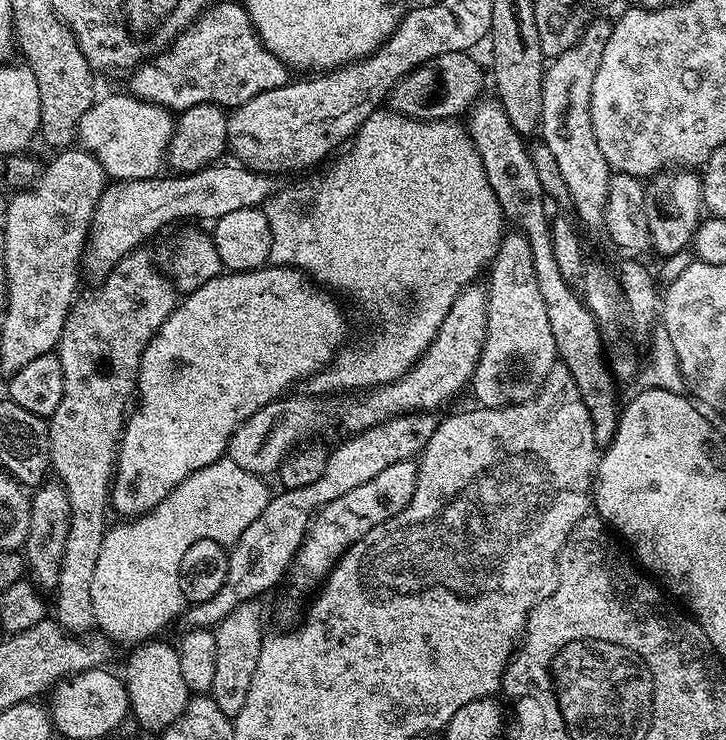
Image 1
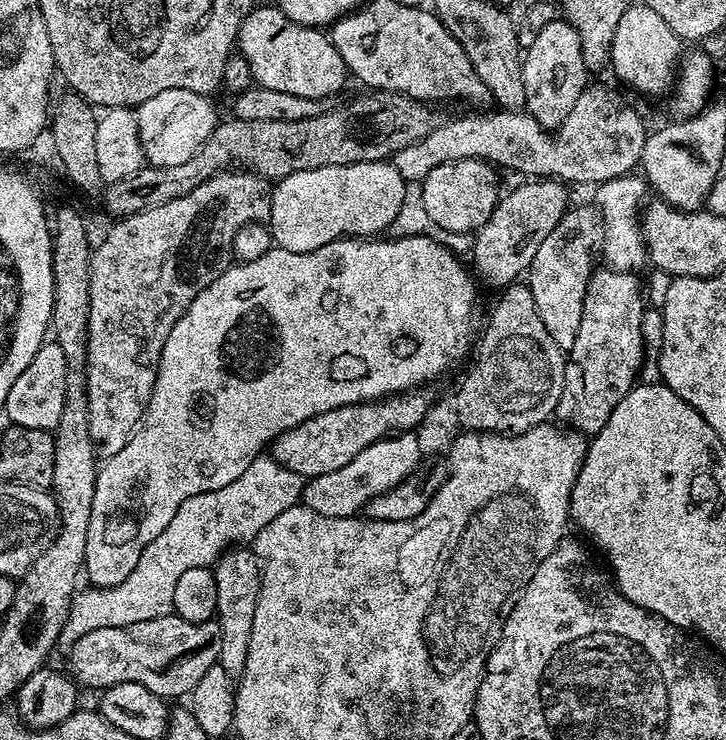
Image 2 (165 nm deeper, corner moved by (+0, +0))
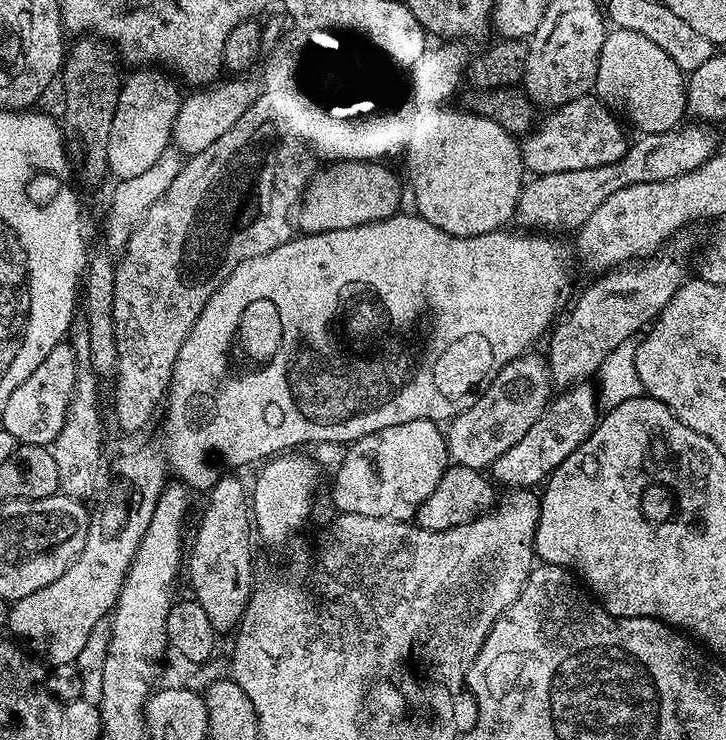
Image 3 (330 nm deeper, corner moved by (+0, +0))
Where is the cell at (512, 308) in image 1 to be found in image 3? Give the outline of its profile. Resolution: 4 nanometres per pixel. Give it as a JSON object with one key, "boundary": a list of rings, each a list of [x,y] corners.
{"boundary":[[[525,354],[502,366],[500,373],[481,391],[474,406],[452,417],[446,428],[448,454],[452,464],[465,464],[477,470],[487,469],[499,456],[506,454],[506,450],[510,450],[510,446],[514,446],[514,442],[518,442],[518,438],[522,438],[522,434],[526,434],[526,430],[530,430],[534,422],[538,422],[538,418],[553,399],[554,385],[548,372],[547,359],[543,355],[532,355]]]}

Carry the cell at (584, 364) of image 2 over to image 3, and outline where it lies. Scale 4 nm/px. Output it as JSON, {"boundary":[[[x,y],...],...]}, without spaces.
{"boundary":[[[581,382],[565,387],[561,391],[564,393],[561,396],[559,393],[545,408],[538,422],[534,422],[534,426],[530,426],[530,430],[526,430],[526,434],[522,434],[522,438],[518,438],[518,442],[514,442],[510,450],[506,450],[506,454],[502,454],[491,464],[490,476],[497,485],[508,484],[504,486],[512,490],[530,490],[536,486],[534,484],[543,485],[555,468],[566,462],[566,458],[570,458],[570,454],[578,450],[582,442],[586,442],[598,423],[598,392],[589,384]]]}

